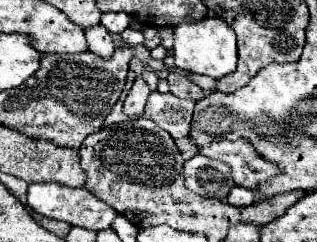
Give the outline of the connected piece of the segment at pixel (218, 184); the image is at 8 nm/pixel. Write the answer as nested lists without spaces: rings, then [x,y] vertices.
[[[194,155],[184,161],[184,185],[202,197],[226,201],[228,191],[234,187],[232,169],[222,161]]]

